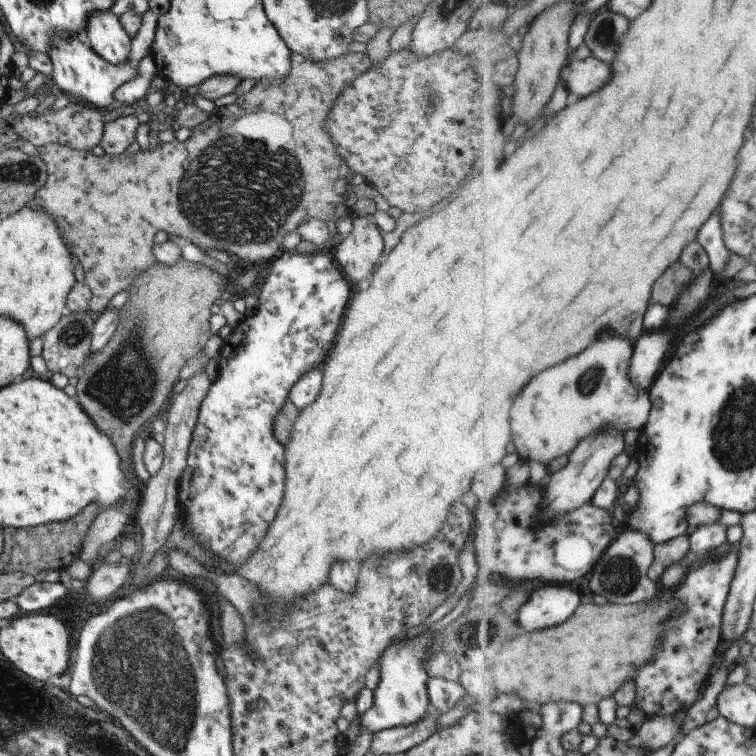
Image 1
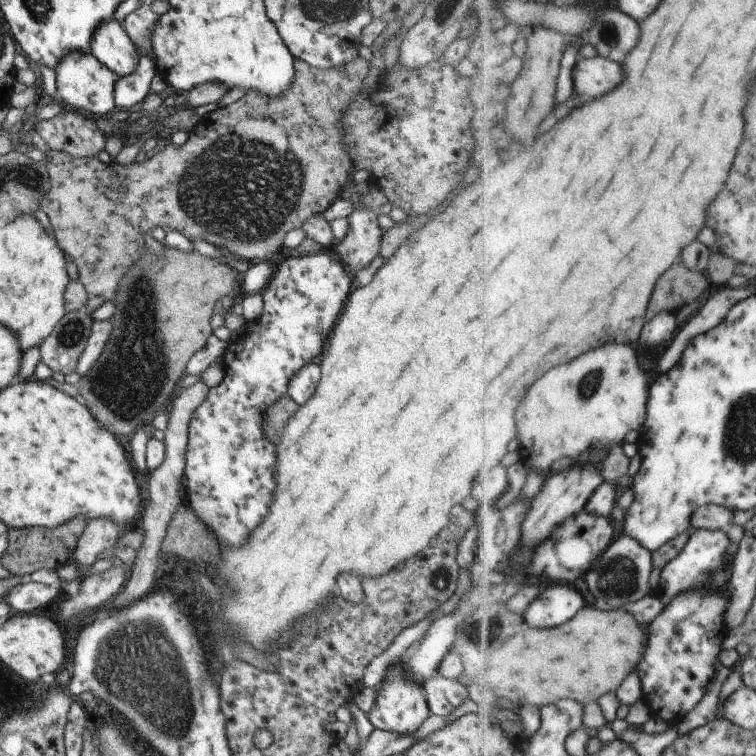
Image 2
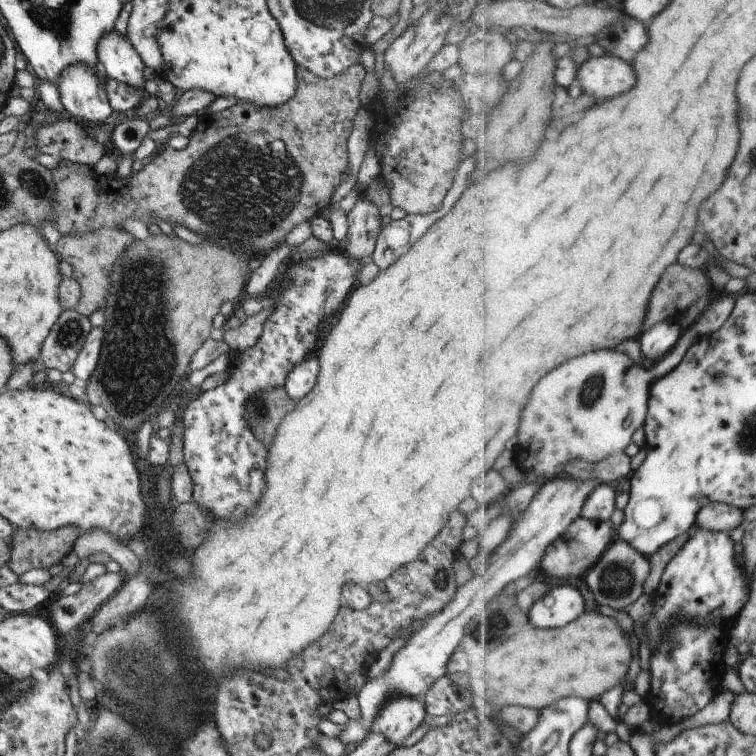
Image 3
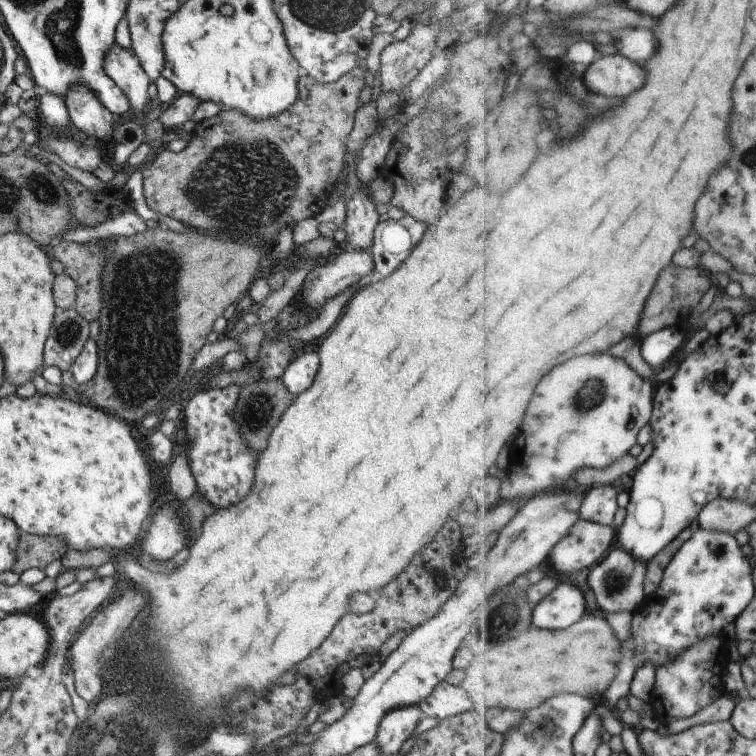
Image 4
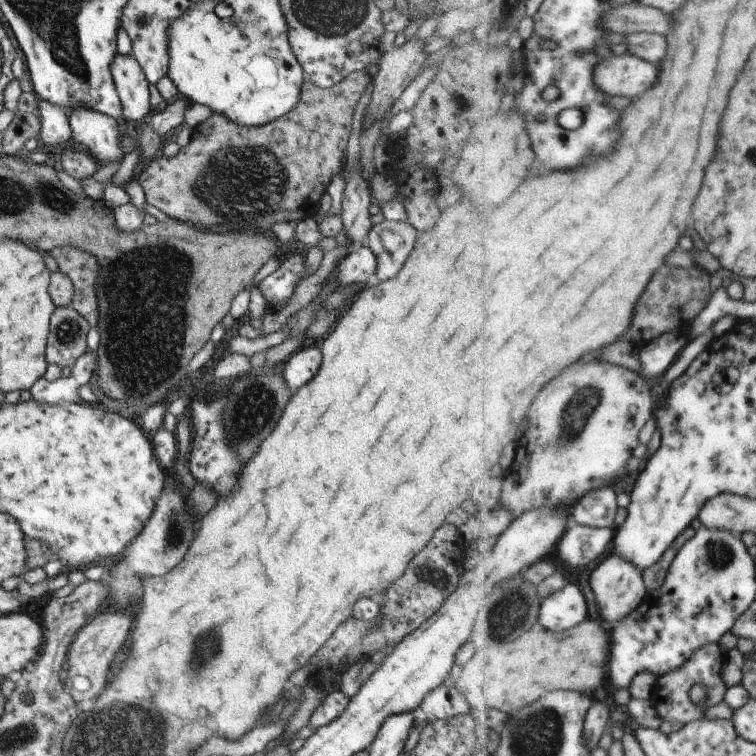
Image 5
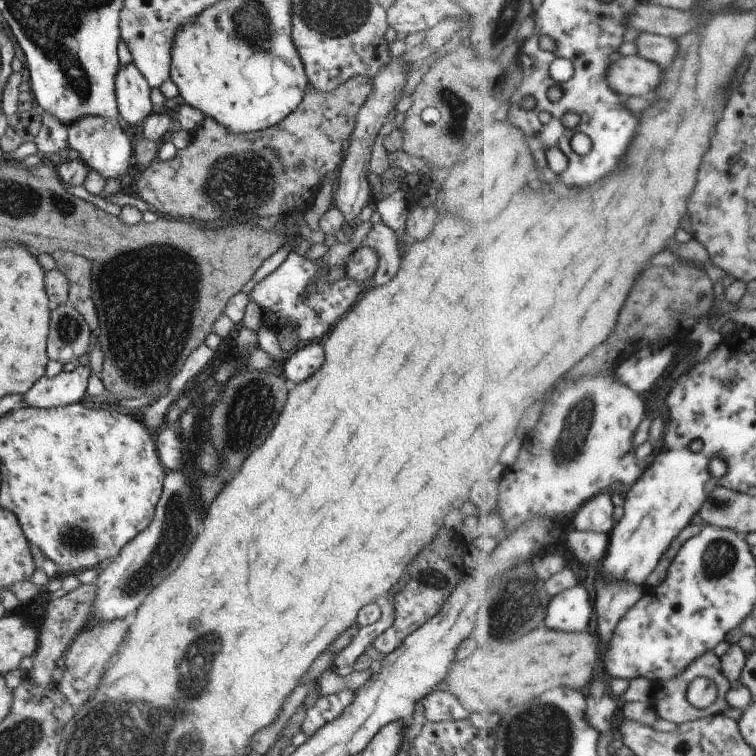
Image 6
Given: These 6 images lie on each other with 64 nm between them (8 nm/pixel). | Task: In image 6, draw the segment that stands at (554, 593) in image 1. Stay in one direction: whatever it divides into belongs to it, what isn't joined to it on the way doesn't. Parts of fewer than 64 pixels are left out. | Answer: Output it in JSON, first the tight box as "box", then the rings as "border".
{"box":[548,583,596,632],"border":[[[581,583],[554,598],[548,610],[548,626],[564,632],[584,632],[590,628],[596,610],[590,590]]]}

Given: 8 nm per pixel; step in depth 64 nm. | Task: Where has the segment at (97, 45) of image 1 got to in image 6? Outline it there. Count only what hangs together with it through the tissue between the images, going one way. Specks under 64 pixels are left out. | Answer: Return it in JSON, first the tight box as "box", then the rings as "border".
{"box":[115,63,158,125],"border":[[[133,63],[127,66],[119,66],[119,70],[116,74],[115,86],[119,120],[123,124],[136,125],[138,123],[143,123],[144,118],[150,116],[158,109],[153,106],[150,99],[151,87],[146,83],[145,78],[142,77],[142,74],[140,74]]]}

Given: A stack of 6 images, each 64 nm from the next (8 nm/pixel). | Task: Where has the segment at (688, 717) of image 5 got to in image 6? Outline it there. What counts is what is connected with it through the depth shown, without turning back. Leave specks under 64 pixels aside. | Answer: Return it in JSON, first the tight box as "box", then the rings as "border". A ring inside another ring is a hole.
{"box":[655,650,734,724],"border":[[[710,650],[708,654],[704,654],[702,658],[698,658],[686,672],[682,672],[678,678],[674,680],[668,680],[664,685],[659,685],[660,693],[658,694],[655,705],[658,708],[660,717],[664,719],[669,719],[670,721],[675,721],[678,724],[681,722],[695,721],[698,719],[708,718],[716,715],[724,715],[726,710],[730,708],[730,702],[728,702],[728,692],[732,690],[734,685],[731,680],[728,680],[728,676],[723,669],[723,660],[721,657],[716,656],[714,650]],[[697,677],[713,677],[717,679],[719,683],[719,699],[710,706],[708,709],[700,709],[688,698],[688,691],[692,682],[697,679]]]}

